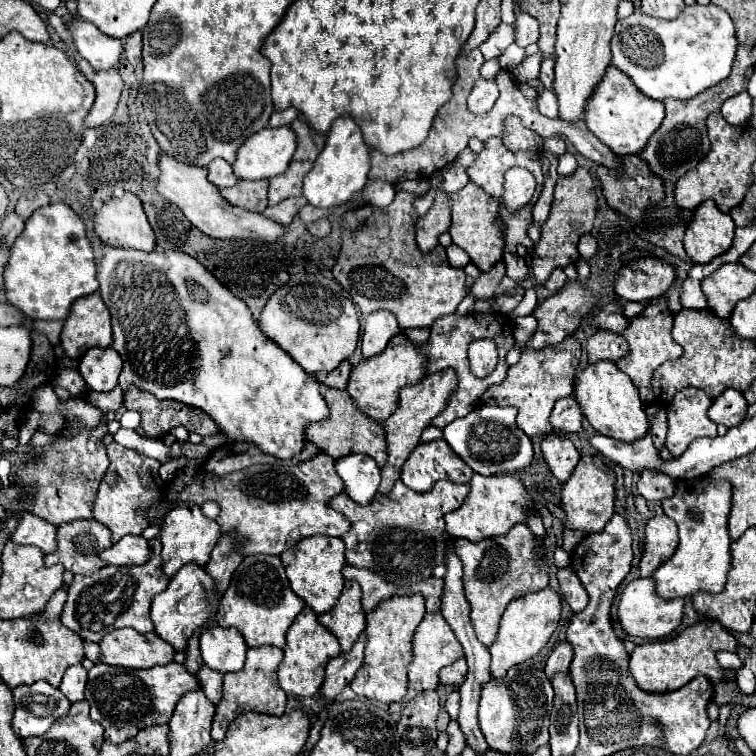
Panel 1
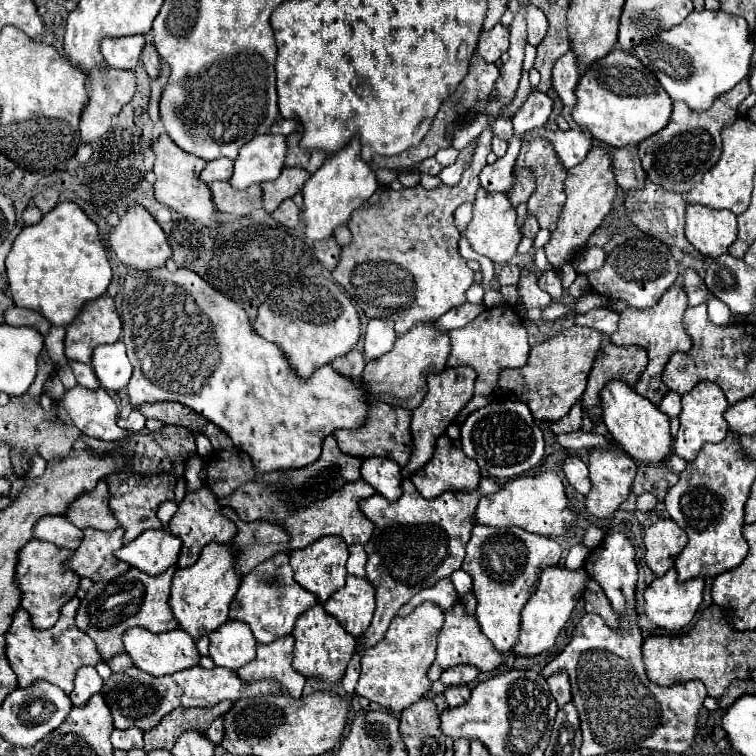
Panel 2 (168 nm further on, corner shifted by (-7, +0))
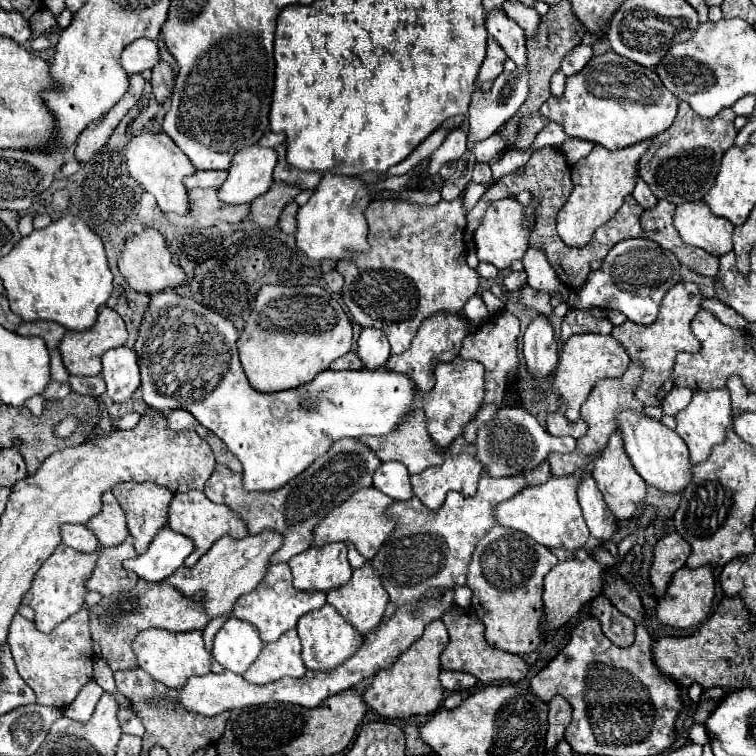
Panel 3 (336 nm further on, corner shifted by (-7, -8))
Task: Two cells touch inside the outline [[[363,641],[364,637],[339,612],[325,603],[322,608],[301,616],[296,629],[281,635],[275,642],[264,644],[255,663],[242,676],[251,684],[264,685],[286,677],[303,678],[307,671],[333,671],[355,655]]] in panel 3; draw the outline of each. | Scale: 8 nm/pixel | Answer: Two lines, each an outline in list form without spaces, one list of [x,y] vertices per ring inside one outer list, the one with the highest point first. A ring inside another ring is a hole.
[[[327,603],[322,608],[301,616],[296,630],[302,647],[301,659],[308,671],[333,671],[355,655],[364,641],[364,637],[360,636],[357,630]]]
[[[296,629],[281,635],[279,640],[264,644],[255,663],[242,674],[251,684],[264,685],[281,678],[303,678],[308,669],[301,659],[301,642]]]

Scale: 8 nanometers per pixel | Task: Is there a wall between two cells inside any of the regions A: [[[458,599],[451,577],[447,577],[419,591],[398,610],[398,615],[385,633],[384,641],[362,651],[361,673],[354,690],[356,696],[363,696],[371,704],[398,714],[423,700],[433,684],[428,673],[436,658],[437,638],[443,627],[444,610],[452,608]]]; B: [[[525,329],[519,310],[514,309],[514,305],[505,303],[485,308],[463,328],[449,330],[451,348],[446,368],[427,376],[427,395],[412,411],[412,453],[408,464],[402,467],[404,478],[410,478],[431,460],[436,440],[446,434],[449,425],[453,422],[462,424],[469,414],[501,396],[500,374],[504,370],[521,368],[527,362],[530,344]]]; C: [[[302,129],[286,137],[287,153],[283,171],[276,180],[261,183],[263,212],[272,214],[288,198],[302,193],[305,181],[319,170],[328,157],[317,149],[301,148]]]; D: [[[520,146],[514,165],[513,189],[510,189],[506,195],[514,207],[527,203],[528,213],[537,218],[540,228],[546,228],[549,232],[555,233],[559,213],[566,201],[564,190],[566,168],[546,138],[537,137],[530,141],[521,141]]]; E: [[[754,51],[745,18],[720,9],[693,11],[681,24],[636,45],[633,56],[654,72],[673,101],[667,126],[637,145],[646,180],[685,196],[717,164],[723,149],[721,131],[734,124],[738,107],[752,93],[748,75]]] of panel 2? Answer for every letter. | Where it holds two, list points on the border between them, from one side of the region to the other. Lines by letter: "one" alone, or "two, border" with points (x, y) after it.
A: two, border (443, 611), (431, 601), (423, 601), (411, 613), (405, 616), (397, 615)
B: two, border (446, 367), (466, 364), (471, 366), (476, 373), (472, 396), (456, 414), (454, 421)
C: two, border (284, 167), (302, 167), (311, 174)
D: two, border (514, 171), (518, 168), (526, 167), (531, 172), (535, 187), (527, 203)
E: two, border (747, 77), (720, 95), (703, 111), (694, 111), (684, 101), (673, 101)

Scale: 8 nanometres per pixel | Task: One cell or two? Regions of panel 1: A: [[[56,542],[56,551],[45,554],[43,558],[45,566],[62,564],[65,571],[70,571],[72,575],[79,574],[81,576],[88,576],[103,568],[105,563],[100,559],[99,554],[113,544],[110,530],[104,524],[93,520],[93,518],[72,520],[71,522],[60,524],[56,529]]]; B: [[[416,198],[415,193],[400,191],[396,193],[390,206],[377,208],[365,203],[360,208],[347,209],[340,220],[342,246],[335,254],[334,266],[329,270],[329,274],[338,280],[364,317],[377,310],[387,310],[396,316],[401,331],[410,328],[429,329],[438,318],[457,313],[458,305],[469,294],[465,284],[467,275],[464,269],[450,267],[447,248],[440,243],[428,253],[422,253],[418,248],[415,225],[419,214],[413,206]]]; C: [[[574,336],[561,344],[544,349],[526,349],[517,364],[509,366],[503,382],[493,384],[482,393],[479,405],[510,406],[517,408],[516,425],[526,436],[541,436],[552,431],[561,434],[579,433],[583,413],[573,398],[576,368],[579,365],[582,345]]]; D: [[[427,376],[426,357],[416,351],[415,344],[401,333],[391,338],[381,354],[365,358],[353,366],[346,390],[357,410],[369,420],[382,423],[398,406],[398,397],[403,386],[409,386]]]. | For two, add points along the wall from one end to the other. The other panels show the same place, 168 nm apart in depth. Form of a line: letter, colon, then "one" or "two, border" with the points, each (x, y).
A: one
B: one
C: two, border (572, 395), (561, 397), (551, 409), (549, 422), (553, 430)
D: one

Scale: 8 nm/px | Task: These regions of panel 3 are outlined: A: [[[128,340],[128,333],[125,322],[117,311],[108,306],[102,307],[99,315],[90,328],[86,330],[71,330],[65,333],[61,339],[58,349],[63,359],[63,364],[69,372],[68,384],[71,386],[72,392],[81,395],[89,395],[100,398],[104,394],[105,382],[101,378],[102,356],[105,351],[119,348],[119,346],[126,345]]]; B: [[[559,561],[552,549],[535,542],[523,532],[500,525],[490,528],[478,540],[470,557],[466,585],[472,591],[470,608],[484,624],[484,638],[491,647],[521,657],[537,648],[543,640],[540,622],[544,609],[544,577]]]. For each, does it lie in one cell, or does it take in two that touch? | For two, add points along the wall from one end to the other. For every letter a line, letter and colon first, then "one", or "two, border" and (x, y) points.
A: two, border (69, 375), (84, 376), (99, 375)
B: one

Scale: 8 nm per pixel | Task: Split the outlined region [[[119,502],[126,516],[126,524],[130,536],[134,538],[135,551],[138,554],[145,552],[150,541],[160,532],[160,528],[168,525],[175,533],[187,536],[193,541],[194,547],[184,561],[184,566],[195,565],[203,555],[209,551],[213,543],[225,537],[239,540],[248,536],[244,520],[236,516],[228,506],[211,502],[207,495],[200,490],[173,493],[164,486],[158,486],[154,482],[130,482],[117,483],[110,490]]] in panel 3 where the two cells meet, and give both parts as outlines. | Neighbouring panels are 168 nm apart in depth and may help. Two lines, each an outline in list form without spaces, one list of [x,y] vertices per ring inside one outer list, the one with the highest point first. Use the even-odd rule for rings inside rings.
[[[130,482],[117,483],[110,490],[119,502],[126,516],[126,524],[130,536],[134,538],[135,551],[138,554],[145,552],[150,541],[160,532],[160,528],[168,525],[168,506],[173,499],[174,493],[164,486],[158,486],[154,482]]]
[[[195,489],[189,490],[189,492],[174,493],[168,506],[168,526],[173,532],[187,536],[190,541],[193,541],[193,550],[184,561],[186,567],[195,565],[209,551],[213,543],[223,538],[223,536],[235,540],[248,536],[243,519],[236,516],[228,506],[211,502],[204,492]]]

